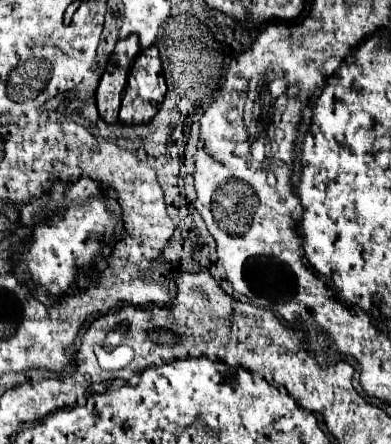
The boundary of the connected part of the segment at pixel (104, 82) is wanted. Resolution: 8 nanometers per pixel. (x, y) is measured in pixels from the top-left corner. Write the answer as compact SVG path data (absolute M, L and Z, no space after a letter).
M130 35L126 39L120 39L114 53L110 55L108 67L96 89L98 113L106 123L118 121L118 109L120 109L124 87L126 87L126 77L130 73L130 65L134 63L138 51L140 51L138 37Z

